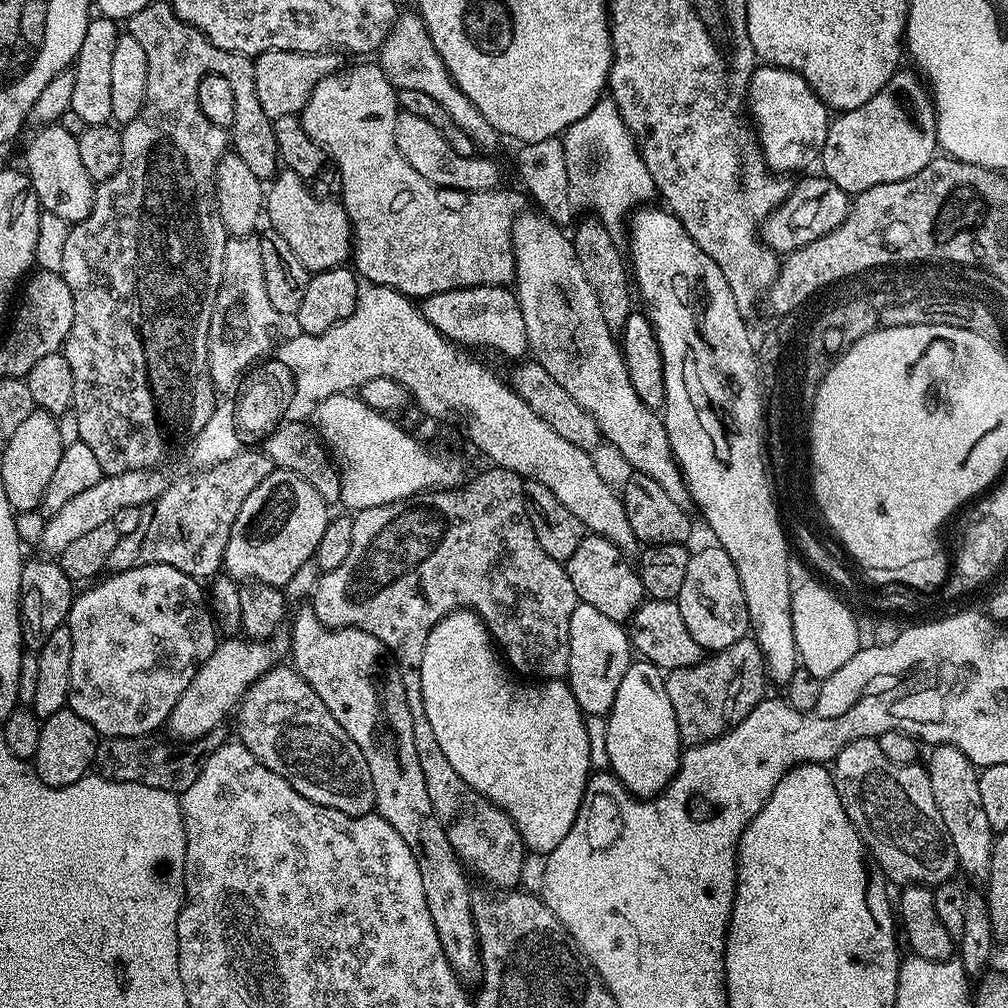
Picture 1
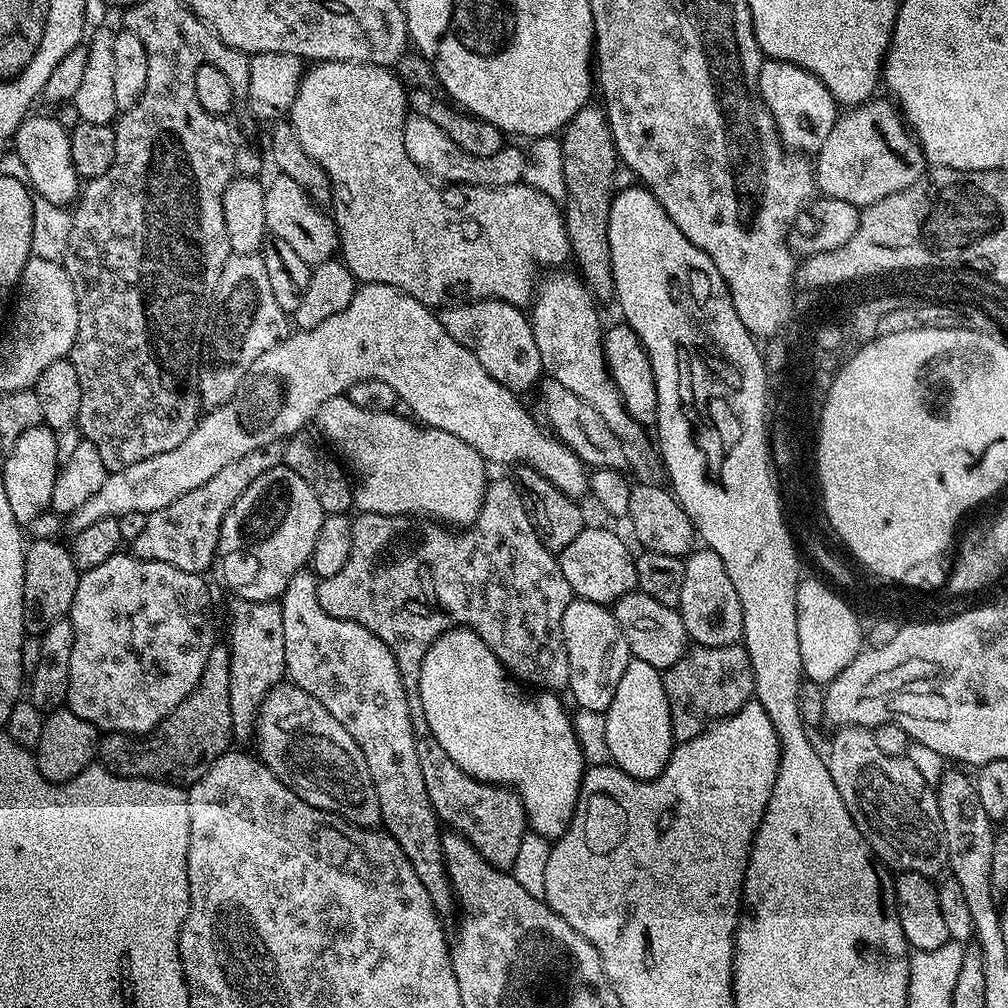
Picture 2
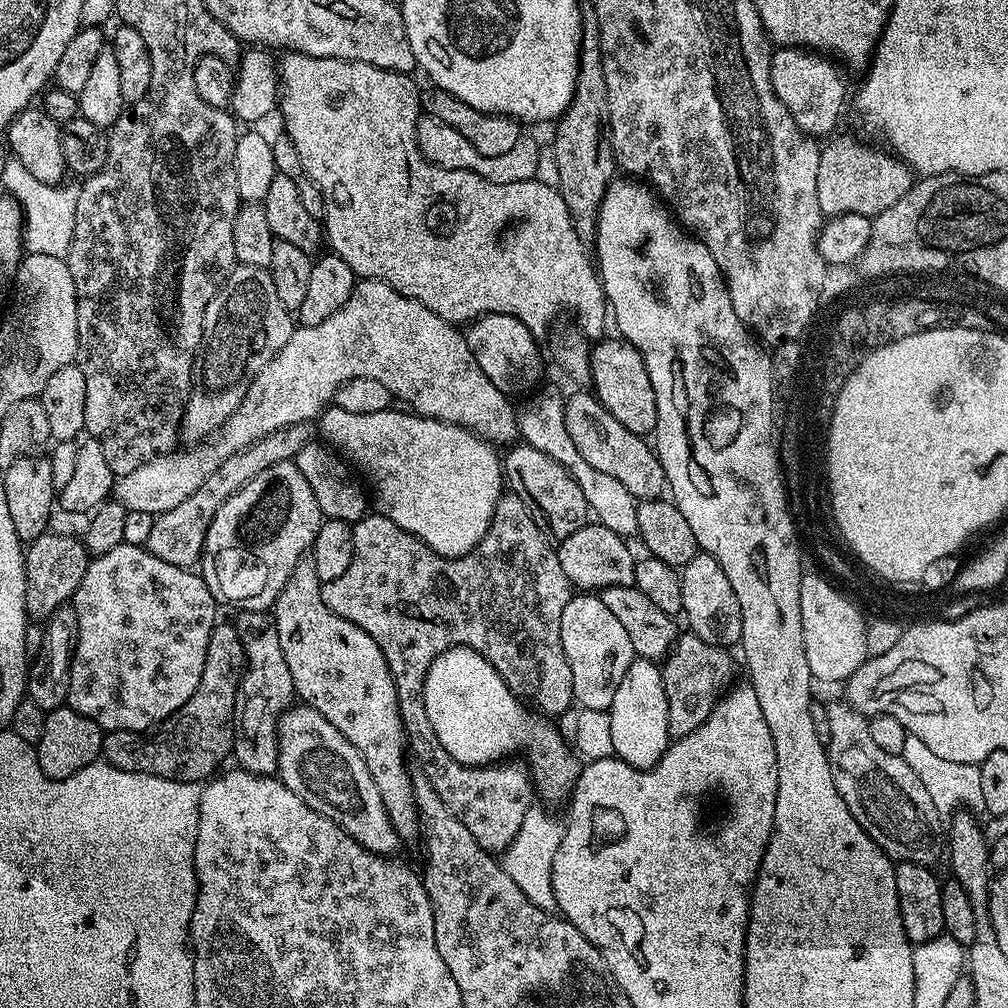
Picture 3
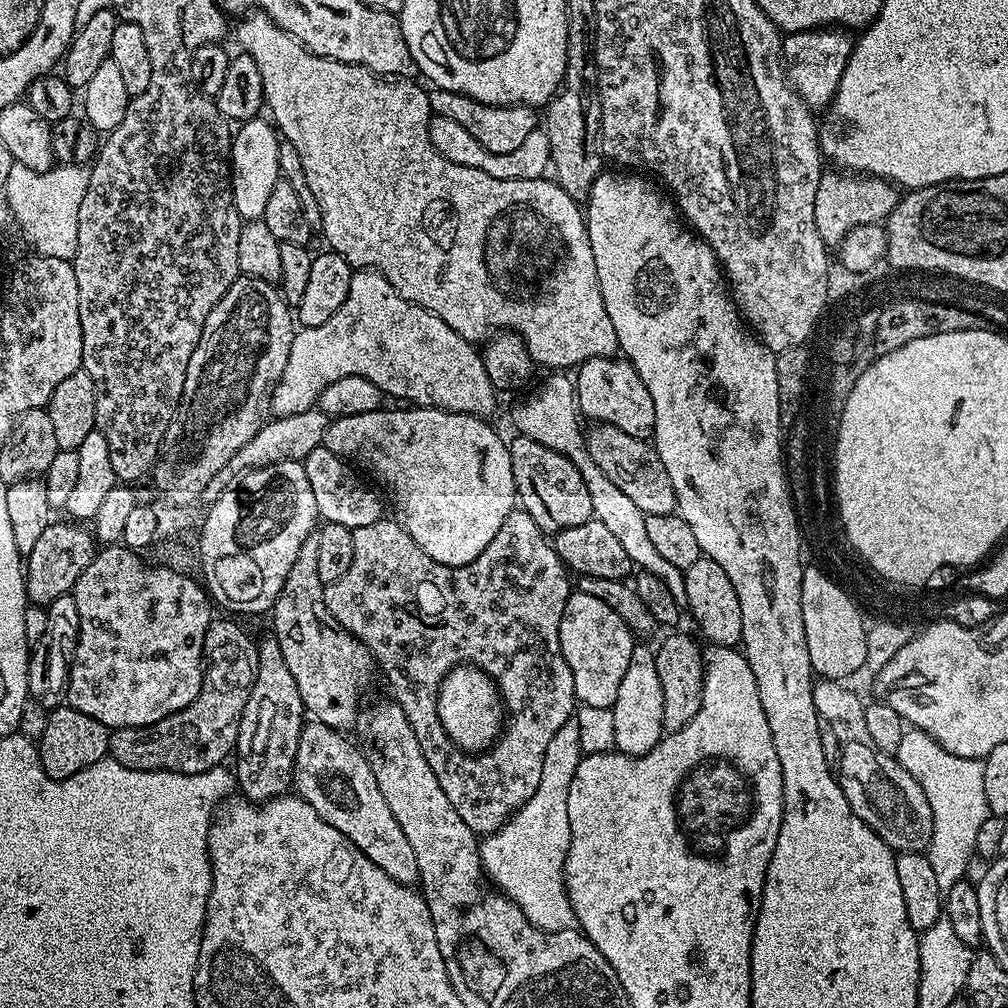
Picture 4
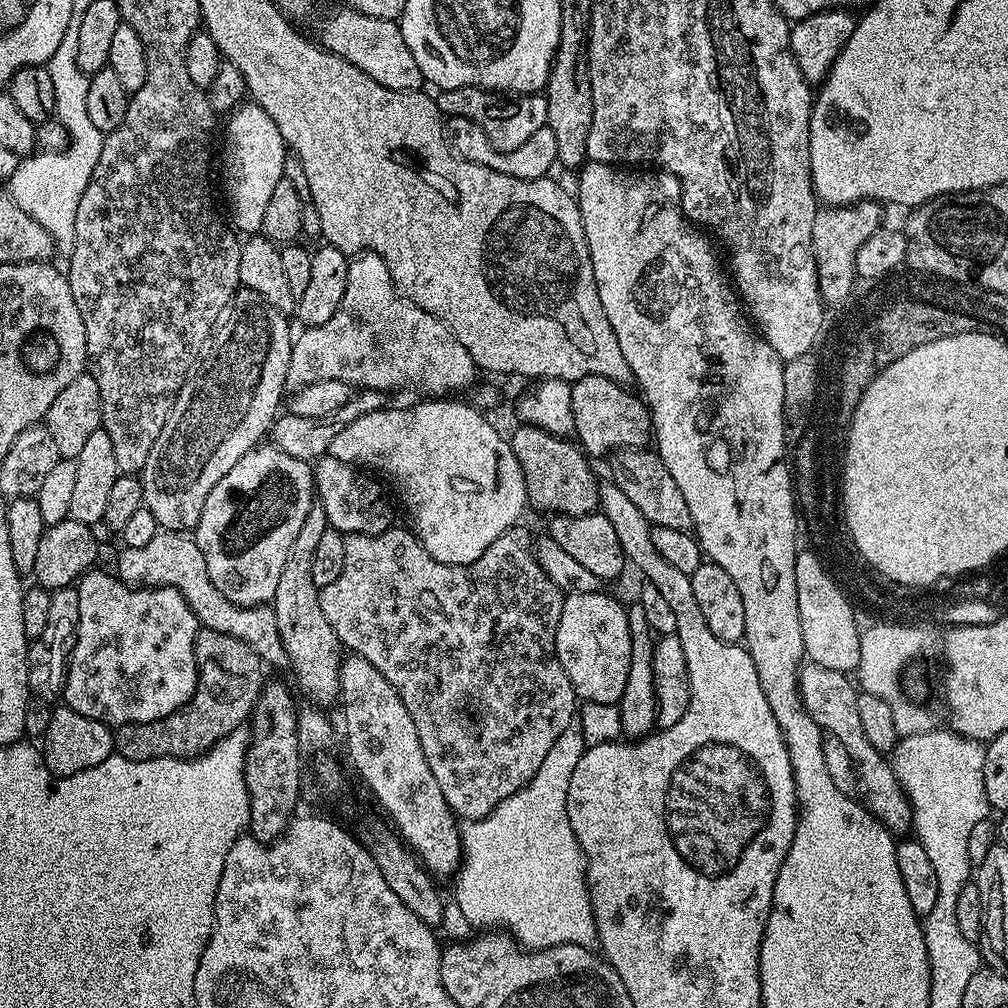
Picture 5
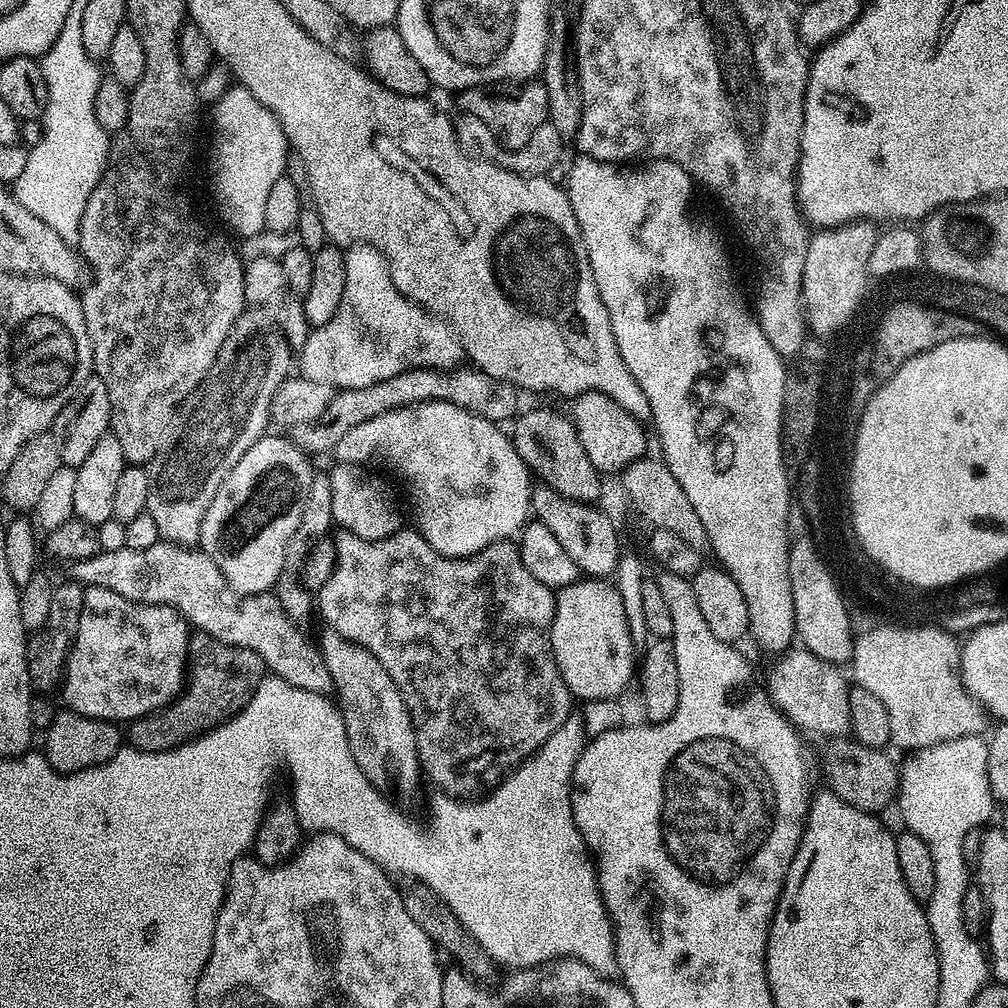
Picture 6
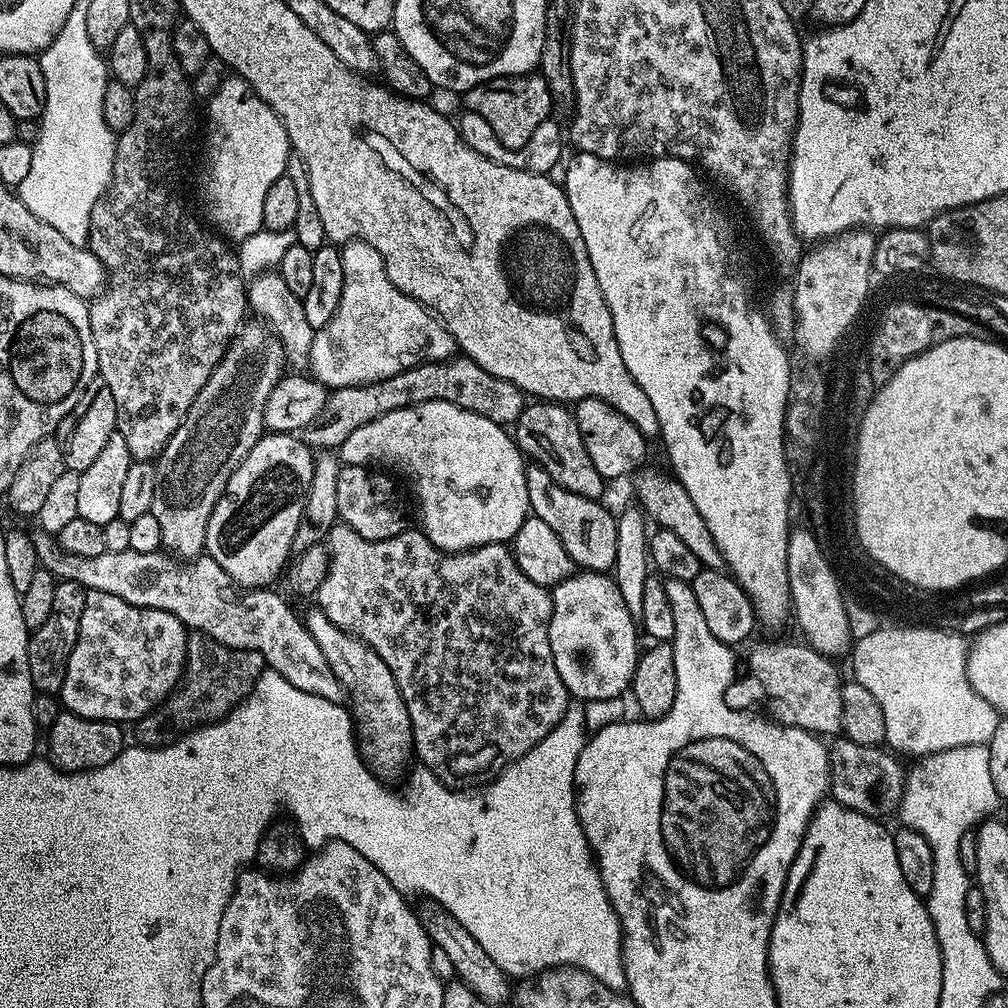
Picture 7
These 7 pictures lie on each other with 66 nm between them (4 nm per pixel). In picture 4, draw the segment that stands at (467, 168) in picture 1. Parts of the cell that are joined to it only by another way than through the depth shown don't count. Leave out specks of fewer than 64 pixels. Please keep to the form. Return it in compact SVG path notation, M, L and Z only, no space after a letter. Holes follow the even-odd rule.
M433 116L428 123L428 133L434 150L438 150L438 154L442 154L442 158L446 158L450 162L458 162L458 166L470 166L474 170L483 170L485 174L490 174L490 178L539 180L547 173L544 171L549 171L552 163L550 138L540 126L537 126L519 144L518 150L510 150L510 154L490 154L490 150L486 150L486 146L482 146L482 142L478 142L461 124L453 122L450 118Z

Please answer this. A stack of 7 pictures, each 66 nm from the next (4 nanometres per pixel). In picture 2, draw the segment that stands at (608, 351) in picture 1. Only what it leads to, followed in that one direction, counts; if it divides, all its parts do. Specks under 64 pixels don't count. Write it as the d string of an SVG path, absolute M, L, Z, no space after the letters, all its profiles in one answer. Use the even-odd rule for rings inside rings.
M560 270L549 271L552 273L544 281L541 279L535 285L534 299L530 305L530 319L534 330L534 342L538 342L541 369L551 379L562 382L562 386L566 386L566 390L574 390L574 394L578 394L578 398L590 402L590 406L594 406L594 410L598 410L598 414L602 414L606 426L610 426L610 430L614 430L614 434L618 434L620 441L633 453L635 453L634 451L640 452L648 444L648 436L644 433L647 431L645 425L630 418L620 397L620 391L616 389L612 375L608 373L608 363L604 357L604 338L602 327L600 328L600 316L596 313L597 301L591 291L584 287L581 277L575 271L572 271L573 273L556 271Z

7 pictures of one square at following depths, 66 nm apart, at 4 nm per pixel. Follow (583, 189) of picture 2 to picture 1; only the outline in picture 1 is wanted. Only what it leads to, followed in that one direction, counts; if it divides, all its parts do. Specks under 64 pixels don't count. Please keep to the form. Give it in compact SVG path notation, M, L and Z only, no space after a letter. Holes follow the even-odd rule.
M587 218L580 225L575 225L576 233L570 239L574 246L574 254L578 254L578 262L582 266L582 274L586 282L590 282L590 290L594 290L594 298L598 298L598 306L602 306L602 318L606 318L606 326L613 330L624 327L626 318L634 311L634 292L630 287L630 272L626 260L620 257L616 249L613 233L601 220Z

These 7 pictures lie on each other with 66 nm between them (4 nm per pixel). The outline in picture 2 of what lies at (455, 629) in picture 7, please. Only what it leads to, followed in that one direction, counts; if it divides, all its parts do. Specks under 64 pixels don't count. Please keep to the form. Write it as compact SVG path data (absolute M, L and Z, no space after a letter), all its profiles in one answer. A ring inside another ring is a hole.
M515 479L496 480L493 484L491 481L485 487L484 501L475 522L463 530L453 530L428 518L365 512L353 519L352 533L354 542L346 566L316 585L318 602L322 602L326 614L358 622L358 626L366 626L366 630L390 646L402 674L410 718L420 745L422 782L426 782L426 794L436 811L436 819L459 836L466 837L474 850L495 868L515 869L518 850L522 850L522 842L529 831L520 795L511 788L475 780L454 766L450 754L438 746L438 738L434 738L426 722L420 697L420 671L430 646L443 632L451 628L470 628L487 640L492 653L517 681L533 684L528 686L536 690L567 689L570 666L564 645L562 614L566 614L566 606L570 606L574 597L570 582L562 578L559 559L538 538L524 505L524 494Z

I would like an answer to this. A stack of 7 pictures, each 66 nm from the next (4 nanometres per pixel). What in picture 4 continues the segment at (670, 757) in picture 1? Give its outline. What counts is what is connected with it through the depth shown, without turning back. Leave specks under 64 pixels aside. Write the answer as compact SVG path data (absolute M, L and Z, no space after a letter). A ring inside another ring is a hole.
M647 643L635 645L640 656L630 654L630 666L626 666L626 675L622 686L618 686L618 698L611 710L614 714L615 747L628 756L641 756L656 747L664 732L662 718L662 682L658 682L658 672L648 672L648 656L653 652Z

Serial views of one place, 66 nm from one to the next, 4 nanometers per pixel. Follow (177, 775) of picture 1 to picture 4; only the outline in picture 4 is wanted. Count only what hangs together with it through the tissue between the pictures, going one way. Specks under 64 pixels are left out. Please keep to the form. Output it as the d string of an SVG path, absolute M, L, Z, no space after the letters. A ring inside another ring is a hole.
M213 618L210 626L206 630L206 638L204 639L204 677L202 678L202 686L198 690L198 698L194 698L194 702L190 702L190 706L186 706L182 710L178 710L174 714L170 714L166 718L162 718L162 722L154 722L150 726L142 726L141 728L113 728L108 734L108 756L116 760L122 766L126 766L130 770L142 770L143 772L177 772L178 774L202 774L211 768L221 767L225 763L224 759L233 755L236 747L236 739L238 738L238 726L242 722L242 710L246 706L246 698L250 698L250 690L254 686L254 678L258 674L258 644L254 639L248 637L248 632L240 624L235 624L235 619L224 618L228 620L220 620Z

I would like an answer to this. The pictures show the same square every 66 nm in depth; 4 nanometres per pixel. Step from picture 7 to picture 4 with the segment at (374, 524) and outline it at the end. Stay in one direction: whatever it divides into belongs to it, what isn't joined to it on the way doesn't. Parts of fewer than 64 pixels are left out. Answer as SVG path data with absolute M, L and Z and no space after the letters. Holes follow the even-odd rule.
M321 446L310 450L310 454L306 454L302 463L306 470L306 478L310 482L310 491L314 494L316 515L321 521L338 522L338 526L353 529L358 526L370 526L385 515L385 501L381 493L375 487L367 488L363 478L359 476L361 473L343 456L334 454L329 448Z

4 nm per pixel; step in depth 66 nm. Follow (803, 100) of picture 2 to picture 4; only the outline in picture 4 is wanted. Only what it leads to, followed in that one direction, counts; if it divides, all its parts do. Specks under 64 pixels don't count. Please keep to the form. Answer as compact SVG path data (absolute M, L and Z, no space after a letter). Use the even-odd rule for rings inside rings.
M829 26L826 28L811 28L801 32L789 32L783 37L782 55L786 65L788 82L809 108L824 110L832 103L834 94L838 90L838 82L842 82L842 74L846 70L846 62L852 53L854 40L853 37L850 38L848 36L851 35L845 29L839 26Z

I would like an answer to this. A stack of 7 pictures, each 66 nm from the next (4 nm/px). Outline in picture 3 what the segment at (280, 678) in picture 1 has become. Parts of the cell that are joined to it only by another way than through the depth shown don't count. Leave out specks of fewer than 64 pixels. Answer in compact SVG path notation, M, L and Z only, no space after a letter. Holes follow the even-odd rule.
M300 702L288 709L280 718L276 725L276 741L278 742L278 766L276 772L278 778L306 806L318 810L326 818L330 818L346 834L350 834L356 839L362 847L370 850L375 856L391 857L391 852L396 852L402 848L402 841L394 830L390 818L386 814L386 806L382 806L382 794L378 794L378 786L358 750L352 743L344 737L338 729L330 726L318 710L309 708L307 704Z

